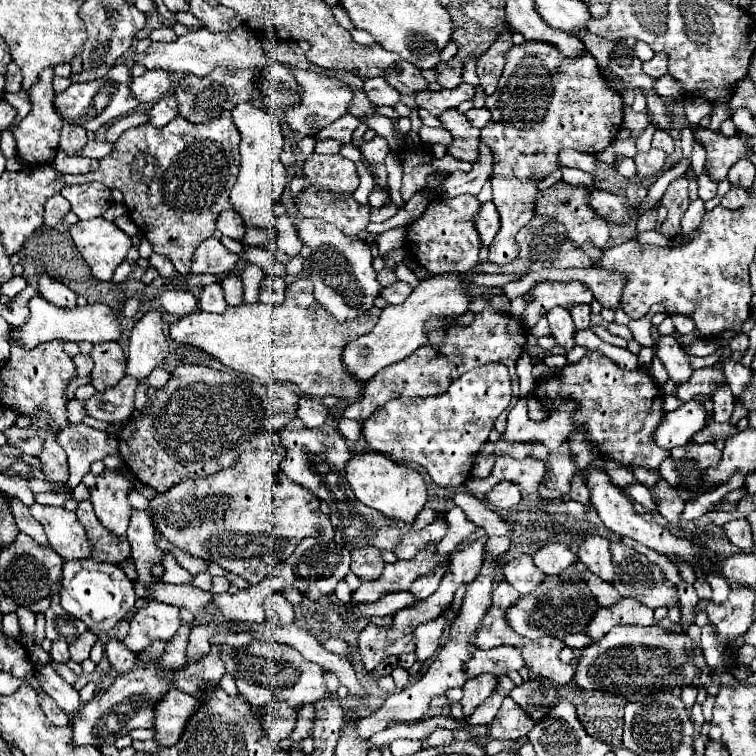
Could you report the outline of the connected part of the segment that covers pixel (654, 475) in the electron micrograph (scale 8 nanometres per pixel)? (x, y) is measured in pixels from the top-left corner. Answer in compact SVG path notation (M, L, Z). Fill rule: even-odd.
M634 466L634 478L640 480L642 484L646 484L646 488L652 492L656 482L660 480L660 474L658 474L658 470L648 470L644 466Z

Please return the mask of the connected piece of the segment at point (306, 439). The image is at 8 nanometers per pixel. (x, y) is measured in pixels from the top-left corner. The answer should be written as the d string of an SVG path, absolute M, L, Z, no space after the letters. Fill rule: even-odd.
M294 418L278 432L278 436L280 436L282 448L286 450L286 458L280 464L282 472L292 482L310 490L318 500L328 502L328 506L332 510L330 520L332 520L332 526L336 532L334 540L338 544L346 546L350 552L360 546L376 546L376 548L384 548L384 550L394 550L400 534L418 530L416 524L402 526L402 522L390 522L390 518L382 518L382 514L378 514L378 510L370 510L368 506L362 506L362 502L358 502L354 498L354 492L350 490L350 486L346 482L346 472L344 472L346 462L352 458L352 454L348 450L344 436L334 426L324 424L318 430L306 430L302 426L302 422L298 422L298 418Z

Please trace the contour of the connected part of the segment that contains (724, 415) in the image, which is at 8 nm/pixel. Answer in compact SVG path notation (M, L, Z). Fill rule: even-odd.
M720 384L712 394L712 402L714 402L714 420L716 422L728 422L734 410L734 394L730 392L728 384Z

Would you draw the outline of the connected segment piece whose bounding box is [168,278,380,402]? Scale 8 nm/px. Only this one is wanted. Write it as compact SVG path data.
M300 278L286 288L286 298L278 306L264 302L240 304L228 306L224 314L198 310L170 324L168 336L180 344L194 346L240 374L256 376L266 382L296 384L302 394L310 398L336 396L354 402L360 398L362 386L358 386L354 378L342 376L342 348L346 346L342 332L370 332L378 322L380 308L372 306L362 316L338 324L316 302L312 290L312 280Z

